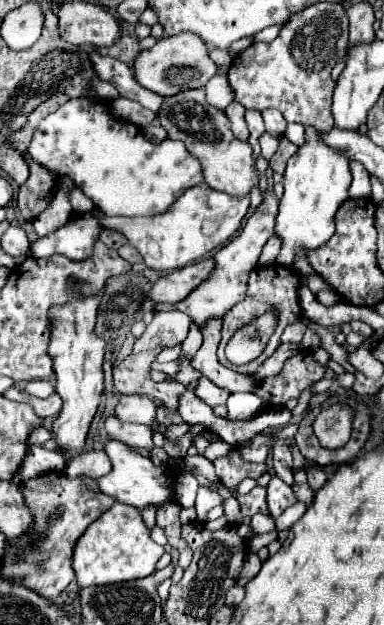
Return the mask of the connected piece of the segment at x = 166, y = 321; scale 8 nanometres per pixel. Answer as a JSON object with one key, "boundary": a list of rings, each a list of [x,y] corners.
{"boundary":[[[158,309],[154,321],[146,327],[142,337],[136,339],[134,351],[156,349],[156,347],[172,347],[182,343],[190,329],[190,317],[178,309]]]}

